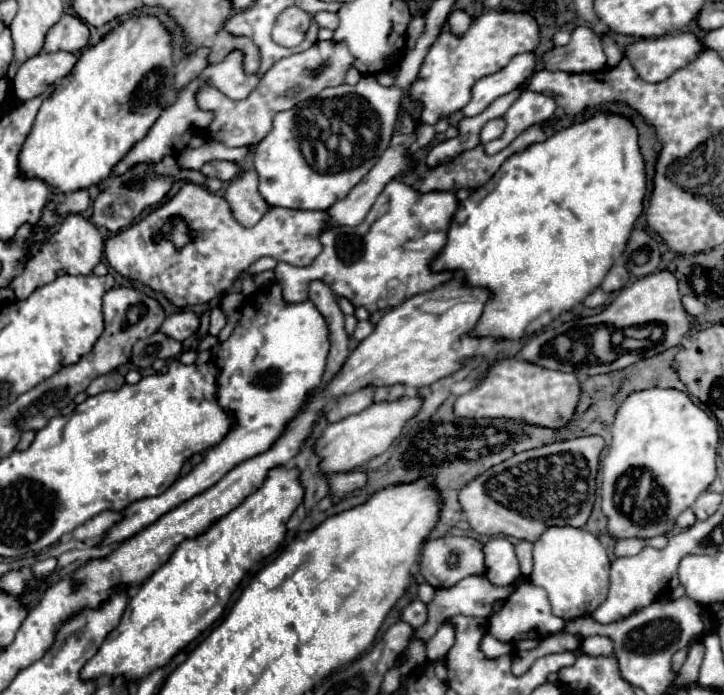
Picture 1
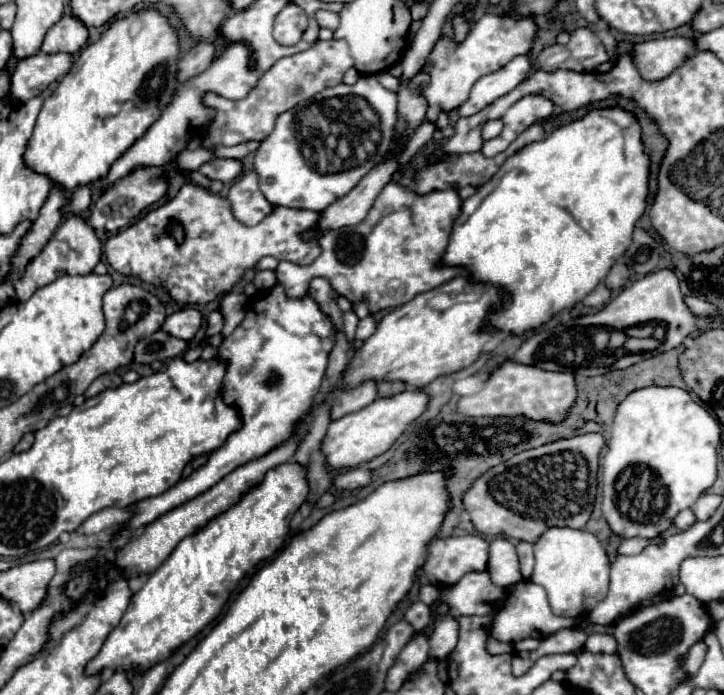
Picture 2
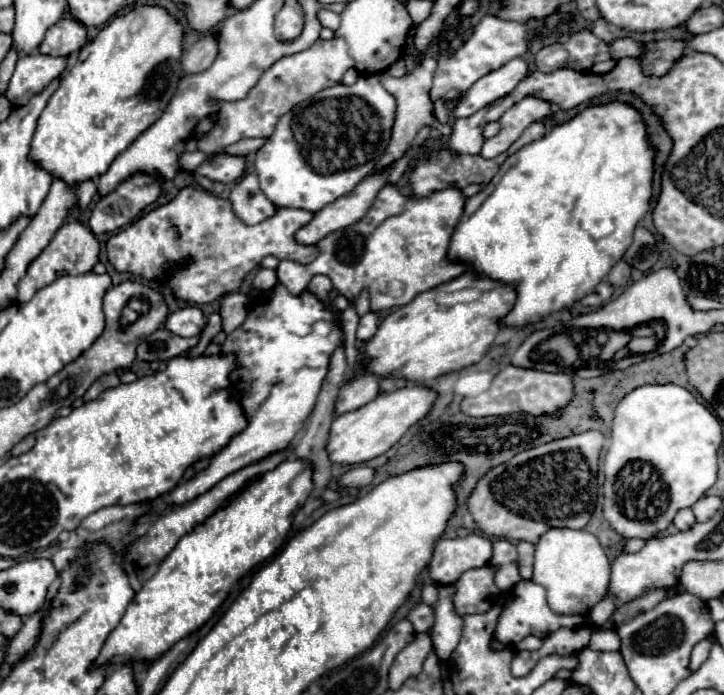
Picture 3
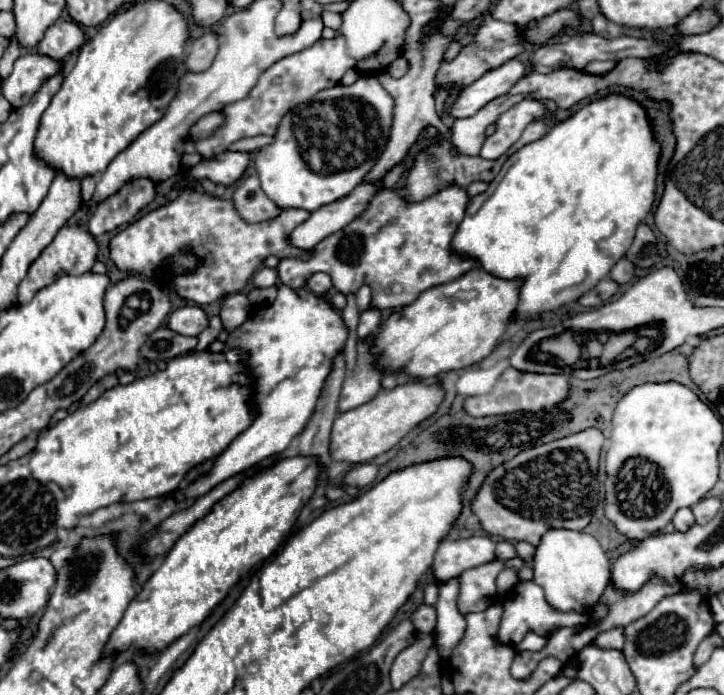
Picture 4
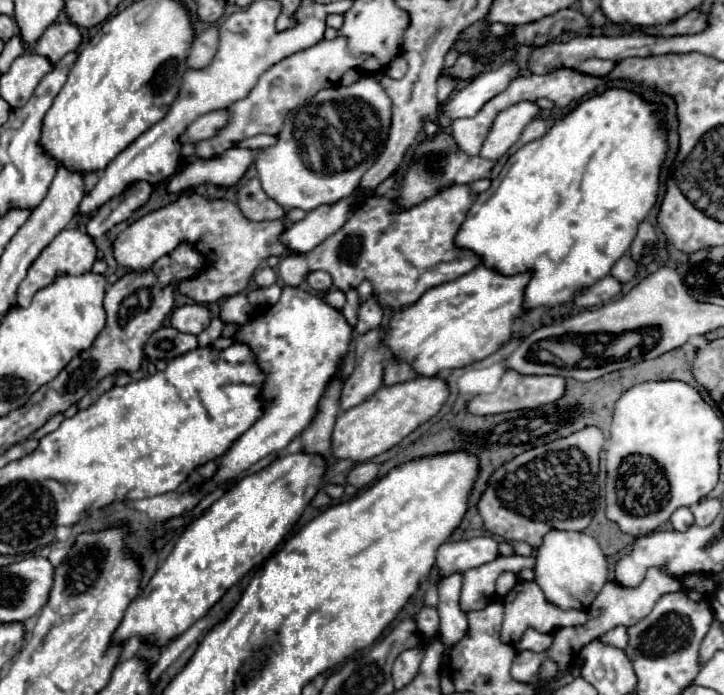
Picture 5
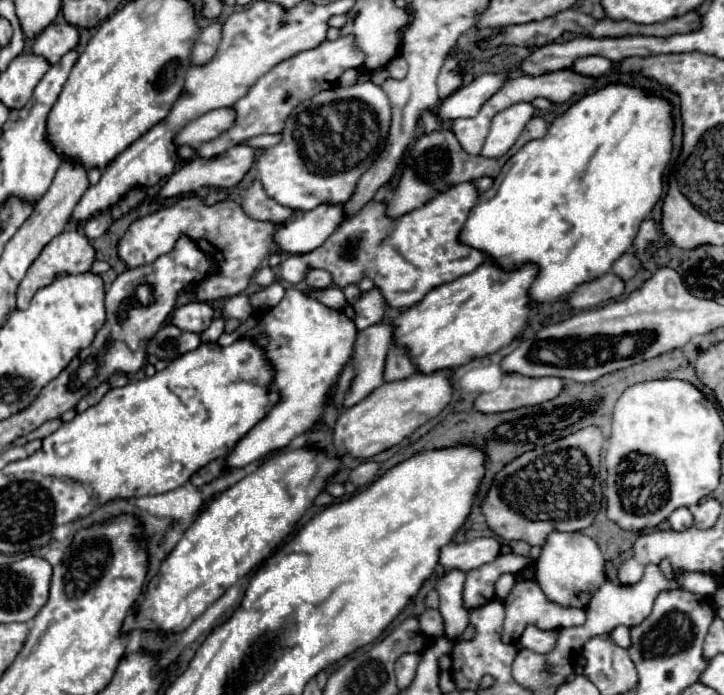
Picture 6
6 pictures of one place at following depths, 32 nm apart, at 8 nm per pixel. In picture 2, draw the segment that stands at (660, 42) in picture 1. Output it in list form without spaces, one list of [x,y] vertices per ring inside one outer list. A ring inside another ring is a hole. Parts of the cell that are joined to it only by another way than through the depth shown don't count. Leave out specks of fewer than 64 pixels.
[[[674,36],[674,38],[654,38],[640,42],[632,48],[632,62],[636,64],[644,80],[662,80],[670,76],[678,66],[684,64],[696,52],[694,38]]]

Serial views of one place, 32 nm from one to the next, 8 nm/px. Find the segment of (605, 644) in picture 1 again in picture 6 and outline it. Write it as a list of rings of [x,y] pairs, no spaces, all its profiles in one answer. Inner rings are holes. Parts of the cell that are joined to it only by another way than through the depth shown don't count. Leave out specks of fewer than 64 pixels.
[[[628,626],[614,628],[612,632],[608,632],[608,638],[610,638],[616,646],[620,646],[620,648],[628,648],[628,644],[630,644],[630,630],[628,630]]]

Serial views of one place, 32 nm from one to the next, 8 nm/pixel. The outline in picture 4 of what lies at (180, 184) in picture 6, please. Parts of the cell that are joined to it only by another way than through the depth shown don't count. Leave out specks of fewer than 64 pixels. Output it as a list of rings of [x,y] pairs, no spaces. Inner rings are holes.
[[[224,152],[220,156],[214,156],[210,160],[202,160],[194,168],[188,170],[188,176],[192,180],[208,178],[214,184],[234,184],[242,178],[244,170],[248,166],[248,154],[246,152]]]

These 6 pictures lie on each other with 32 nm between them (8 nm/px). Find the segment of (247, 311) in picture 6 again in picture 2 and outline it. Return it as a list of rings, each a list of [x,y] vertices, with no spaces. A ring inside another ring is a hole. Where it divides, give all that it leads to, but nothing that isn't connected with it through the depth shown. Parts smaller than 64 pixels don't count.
[[[222,298],[220,312],[224,314],[224,320],[226,320],[222,328],[222,338],[228,338],[244,318],[244,304],[246,304],[246,298]]]

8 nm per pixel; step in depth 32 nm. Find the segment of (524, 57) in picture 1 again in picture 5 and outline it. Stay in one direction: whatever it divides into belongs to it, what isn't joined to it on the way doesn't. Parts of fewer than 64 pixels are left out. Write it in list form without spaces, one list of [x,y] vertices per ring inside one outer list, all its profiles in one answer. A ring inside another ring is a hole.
[[[506,62],[500,68],[488,70],[470,84],[466,84],[464,88],[460,88],[456,96],[444,104],[442,112],[452,120],[474,116],[488,100],[504,92],[518,74],[520,74],[520,66],[516,62]]]

